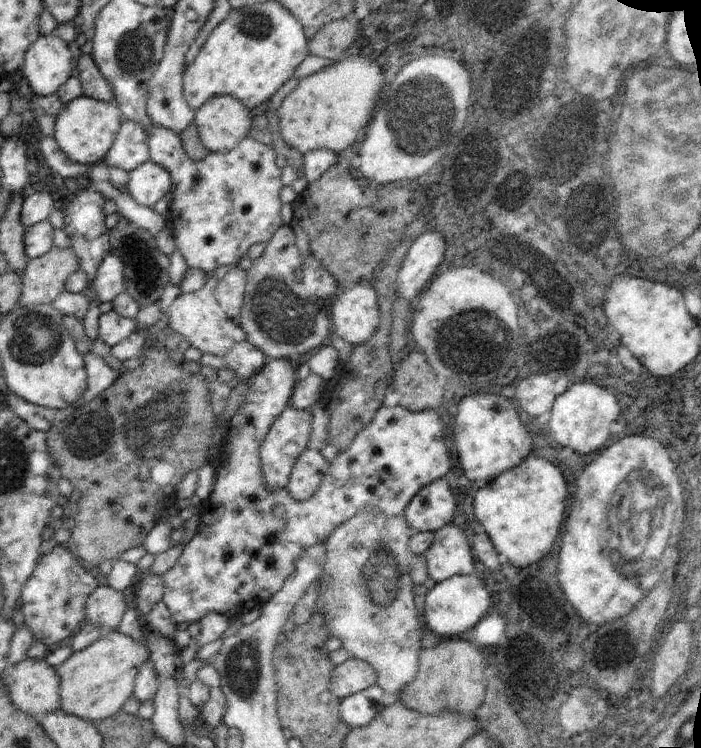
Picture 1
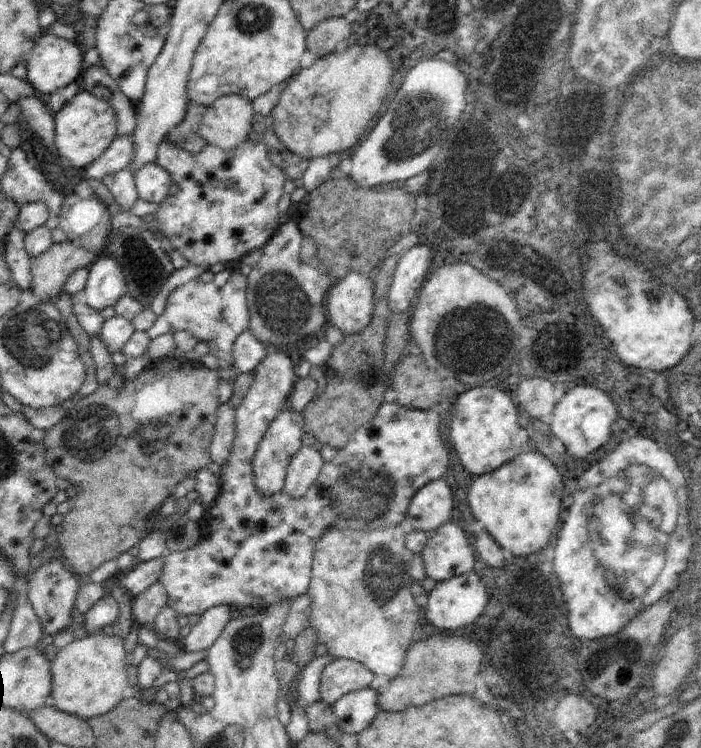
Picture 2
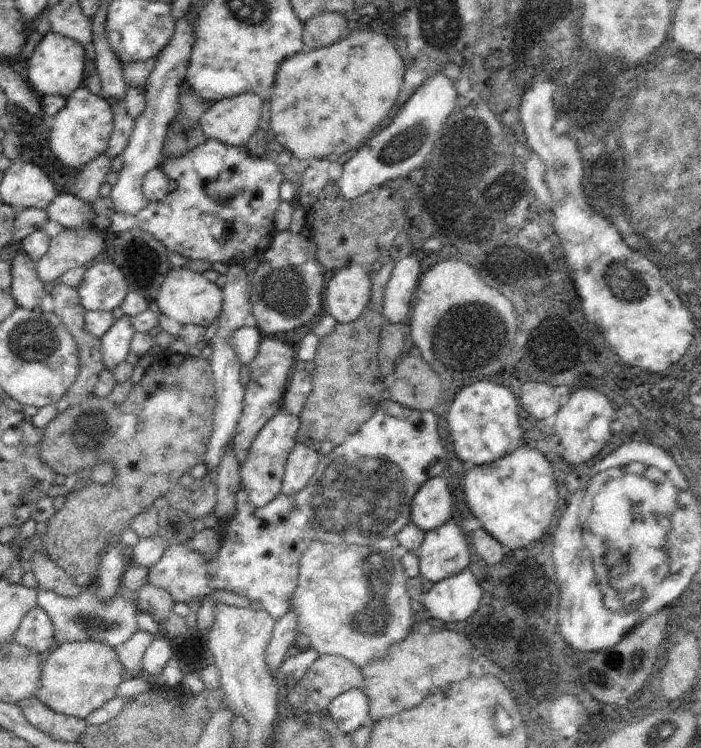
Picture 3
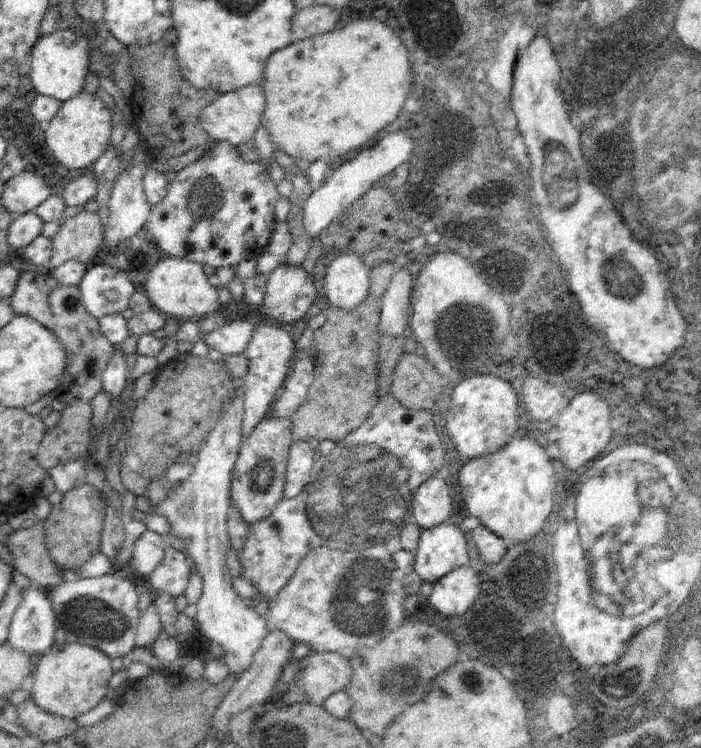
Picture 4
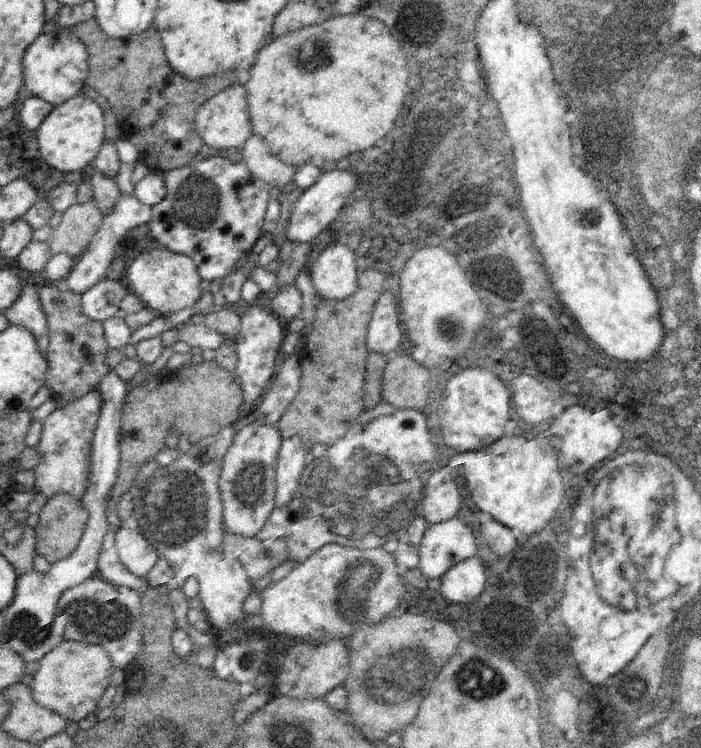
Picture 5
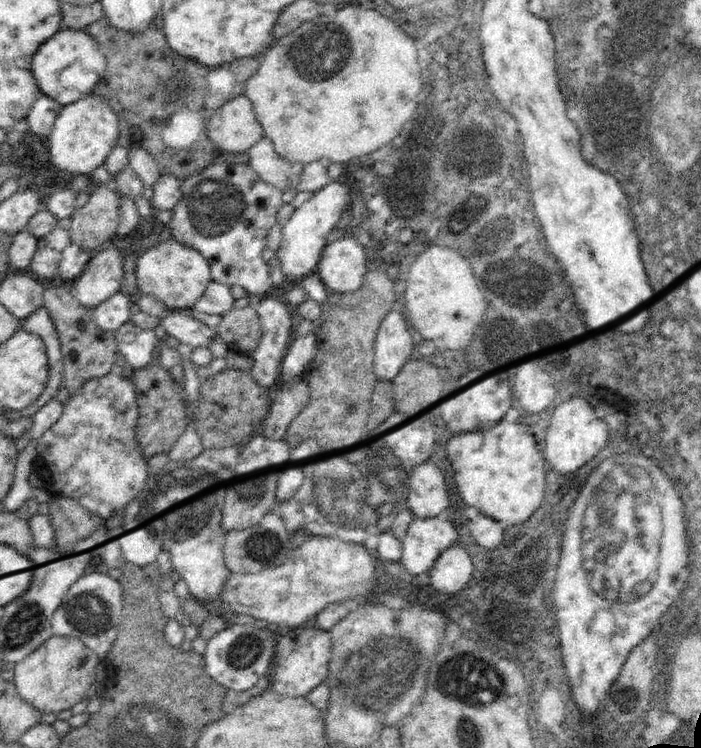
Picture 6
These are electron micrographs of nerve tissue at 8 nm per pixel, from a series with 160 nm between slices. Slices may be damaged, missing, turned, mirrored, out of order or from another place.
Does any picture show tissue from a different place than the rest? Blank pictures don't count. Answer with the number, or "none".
none

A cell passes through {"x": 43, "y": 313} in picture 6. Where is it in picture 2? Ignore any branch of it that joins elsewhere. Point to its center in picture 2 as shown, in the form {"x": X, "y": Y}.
{"x": 20, "y": 262}

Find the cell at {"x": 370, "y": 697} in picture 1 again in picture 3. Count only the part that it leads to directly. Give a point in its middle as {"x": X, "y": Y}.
{"x": 350, "y": 710}

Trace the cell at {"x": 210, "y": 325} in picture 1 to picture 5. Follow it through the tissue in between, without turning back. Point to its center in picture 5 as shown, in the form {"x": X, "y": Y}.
{"x": 165, "y": 281}

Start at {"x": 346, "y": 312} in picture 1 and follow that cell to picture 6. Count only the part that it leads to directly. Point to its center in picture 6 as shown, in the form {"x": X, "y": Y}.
{"x": 342, "y": 267}

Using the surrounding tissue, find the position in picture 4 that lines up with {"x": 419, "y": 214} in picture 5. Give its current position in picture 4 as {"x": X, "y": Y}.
{"x": 427, "y": 211}

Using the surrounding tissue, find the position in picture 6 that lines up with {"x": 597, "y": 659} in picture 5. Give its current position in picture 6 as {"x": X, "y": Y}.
{"x": 587, "y": 658}

